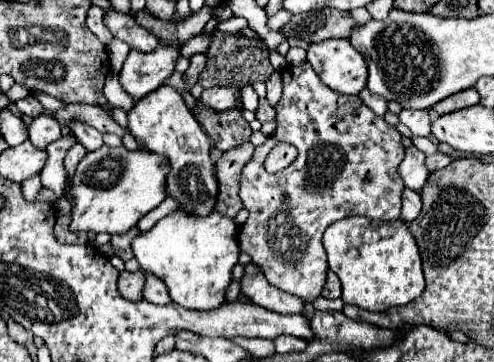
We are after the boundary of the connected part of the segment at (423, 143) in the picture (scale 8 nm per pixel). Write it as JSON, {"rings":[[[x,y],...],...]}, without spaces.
{"rings":[[[413,137],[413,144],[415,144],[419,150],[423,150],[423,153],[426,156],[431,156],[431,154],[439,152],[437,144],[435,144],[429,137]]]}

